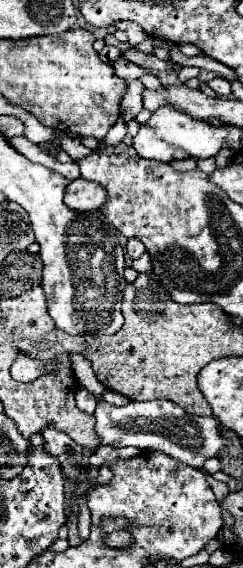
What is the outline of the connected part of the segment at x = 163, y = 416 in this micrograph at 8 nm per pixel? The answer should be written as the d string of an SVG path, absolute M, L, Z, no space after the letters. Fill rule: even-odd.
M71 355L71 365L75 371L77 381L97 397L97 409L95 409L95 419L97 419L97 433L103 439L103 445L115 445L115 447L139 447L143 451L163 451L171 455L173 459L191 465L195 469L203 469L203 463L209 457L217 457L225 449L225 439L221 435L221 423L213 415L201 417L201 415L191 415L179 405L171 401L131 401L125 407L113 407L101 399L105 393L105 387L95 379L89 361L83 355Z

